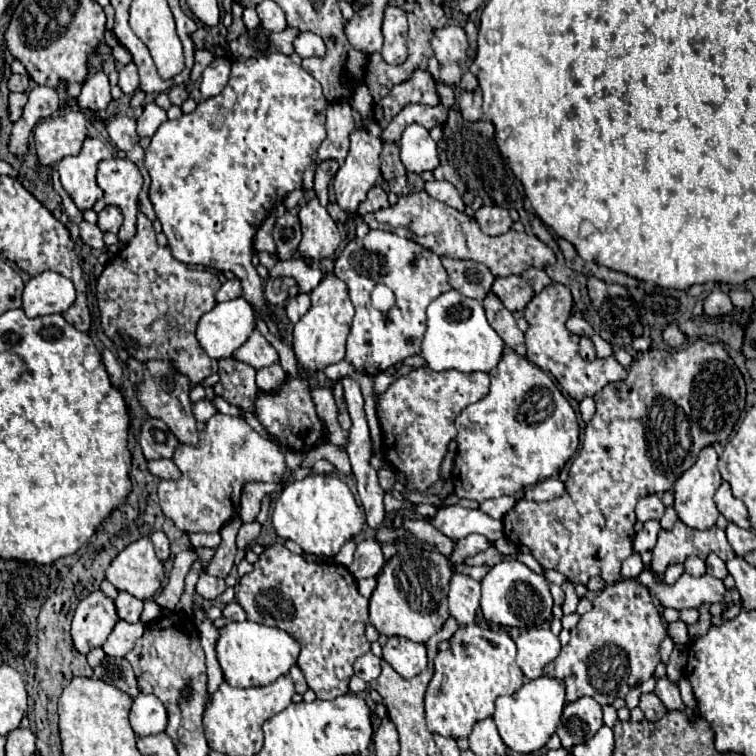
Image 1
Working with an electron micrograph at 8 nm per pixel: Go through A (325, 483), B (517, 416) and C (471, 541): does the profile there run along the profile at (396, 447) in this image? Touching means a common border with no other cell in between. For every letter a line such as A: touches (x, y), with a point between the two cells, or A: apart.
A: apart
B: touches (470, 405)
C: apart

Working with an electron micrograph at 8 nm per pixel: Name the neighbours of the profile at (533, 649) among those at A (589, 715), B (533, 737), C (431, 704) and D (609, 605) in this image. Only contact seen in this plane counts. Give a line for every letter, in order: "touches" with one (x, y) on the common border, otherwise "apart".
A: apart
B: touches (535, 678)
C: touches (517, 662)
D: touches (552, 661)

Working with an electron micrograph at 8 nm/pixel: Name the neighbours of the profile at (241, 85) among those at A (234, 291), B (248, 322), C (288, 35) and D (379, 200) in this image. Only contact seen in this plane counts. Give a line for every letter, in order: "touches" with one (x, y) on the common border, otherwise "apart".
A: touches (240, 284)
B: touches (248, 301)
C: touches (282, 52)
D: apart

